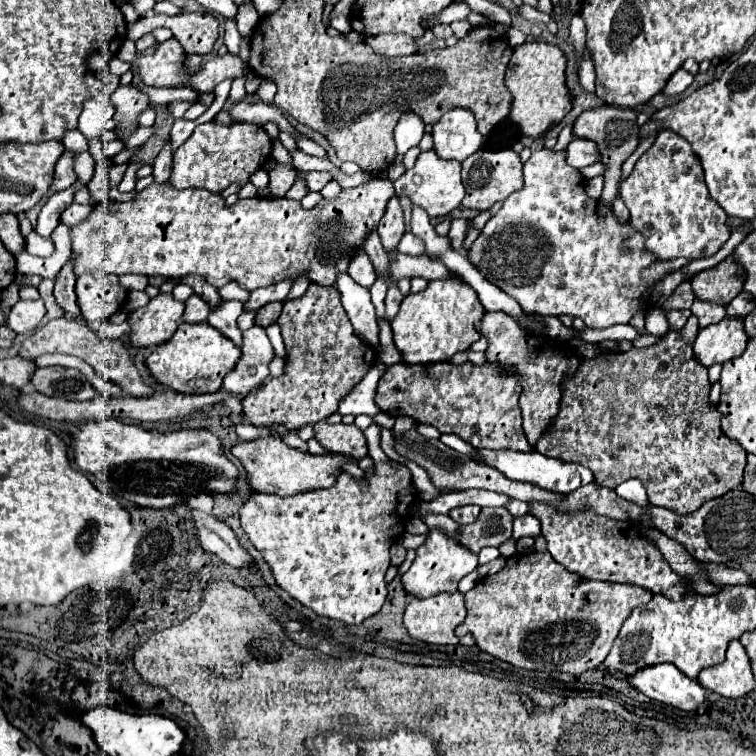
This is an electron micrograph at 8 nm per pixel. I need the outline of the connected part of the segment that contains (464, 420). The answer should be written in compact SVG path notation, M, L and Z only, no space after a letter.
M466 361L462 365L430 363L426 367L396 363L390 365L380 379L376 403L392 417L408 415L418 423L434 425L440 433L456 433L478 449L534 451L522 431L522 415L518 407L520 395L522 387L518 373L500 363L474 365Z

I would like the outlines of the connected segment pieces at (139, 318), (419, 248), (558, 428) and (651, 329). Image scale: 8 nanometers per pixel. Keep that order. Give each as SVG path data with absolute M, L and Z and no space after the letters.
M160 293L146 307L136 309L130 317L130 341L134 347L152 347L168 341L182 321L184 303L170 293Z
M406 231L404 237L398 243L398 251L408 253L408 255L422 255L424 253L424 243L422 243L422 239L418 239L416 235Z
M691 315L680 331L672 331L652 347L632 347L630 351L602 351L594 359L580 359L578 371L562 379L560 411L550 431L536 443L536 451L548 457L580 463L594 473L596 483L616 487L626 479L640 479L652 505L676 513L692 513L704 501L720 497L742 483L746 449L722 435L718 407L708 401L708 369L694 359L694 339L698 319Z
M651 309L645 316L645 329L654 336L663 336L670 330L666 315L661 309Z

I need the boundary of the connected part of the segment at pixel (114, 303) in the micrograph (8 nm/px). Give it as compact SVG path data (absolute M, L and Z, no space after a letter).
M104 271L78 277L76 295L86 323L106 321L126 301L126 289L120 287L118 277Z

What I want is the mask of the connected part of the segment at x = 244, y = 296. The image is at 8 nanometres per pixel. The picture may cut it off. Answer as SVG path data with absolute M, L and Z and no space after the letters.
M230 282L218 289L223 300L239 300L245 303L250 296L250 292L242 289L237 283Z

